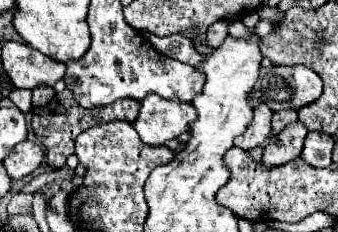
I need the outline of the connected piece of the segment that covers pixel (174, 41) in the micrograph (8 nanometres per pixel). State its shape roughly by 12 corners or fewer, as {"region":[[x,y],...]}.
{"region":[[141,32],[157,52],[197,66],[203,56],[179,34],[159,38]]}

